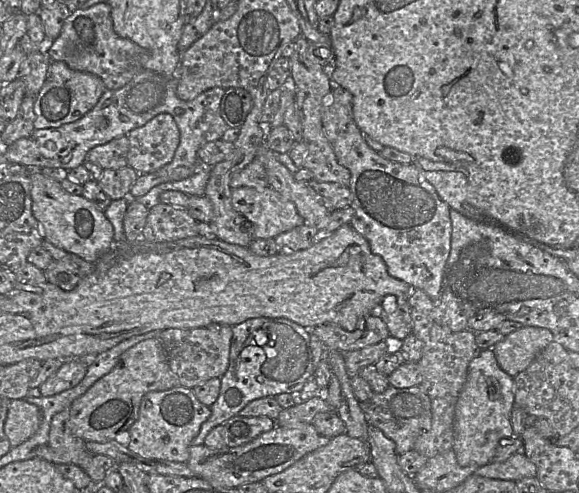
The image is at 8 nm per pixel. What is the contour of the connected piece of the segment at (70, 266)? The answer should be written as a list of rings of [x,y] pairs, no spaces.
[[[67,253],[62,259],[53,259],[44,270],[44,275],[48,283],[52,283],[64,291],[71,291],[93,270],[94,263],[73,253]]]

